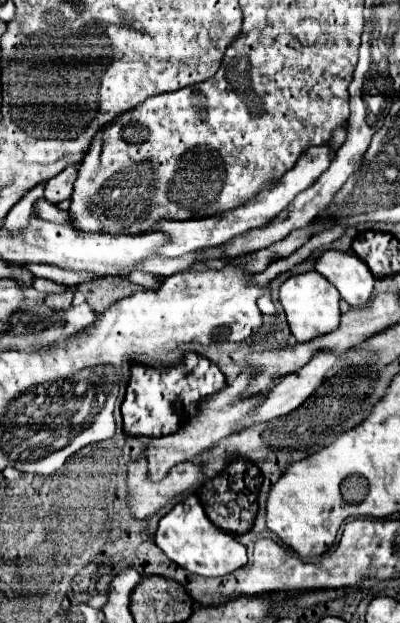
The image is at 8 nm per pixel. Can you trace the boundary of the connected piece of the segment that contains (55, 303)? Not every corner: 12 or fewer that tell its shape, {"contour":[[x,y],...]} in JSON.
{"contour":[[75,287],[47,293],[45,305],[57,311],[69,309]]}

